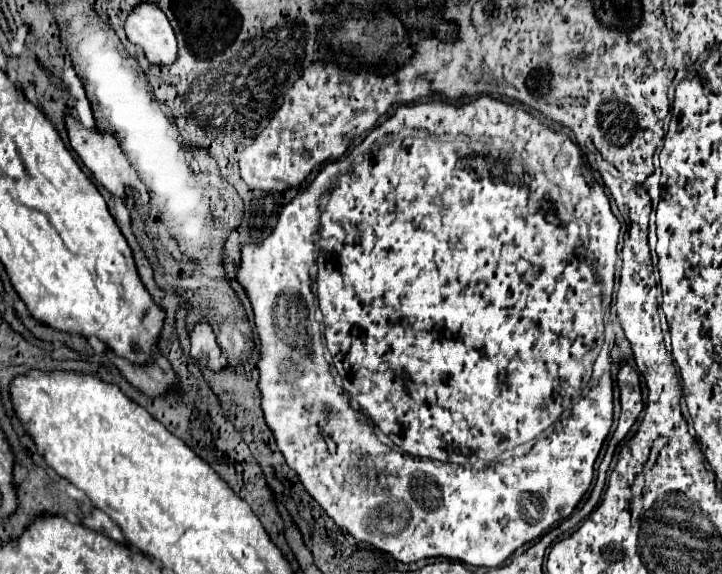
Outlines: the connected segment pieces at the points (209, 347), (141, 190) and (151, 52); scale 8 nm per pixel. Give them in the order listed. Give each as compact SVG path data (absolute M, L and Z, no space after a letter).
M200 319L192 331L190 331L190 339L192 339L192 349L190 355L202 365L208 367L212 371L220 371L222 369L222 359L220 359L220 347L216 343L216 335L210 327L210 323L206 319Z
M70 113L64 115L64 123L66 123L66 131L68 131L68 139L72 149L78 153L78 157L82 159L82 163L88 167L88 171L94 175L94 179L98 183L102 183L110 193L114 193L120 199L126 199L126 185L136 189L136 203L146 203L148 201L148 191L144 187L144 183L138 179L136 171L132 169L132 165L128 163L126 155L118 151L118 141L114 135L110 133L100 133L98 129L88 129L84 127L78 119L74 119Z
M138 5L126 21L126 37L142 47L144 57L154 67L174 65L178 59L176 35L158 5Z

